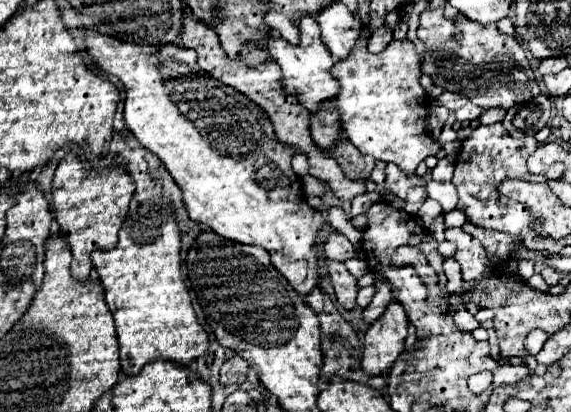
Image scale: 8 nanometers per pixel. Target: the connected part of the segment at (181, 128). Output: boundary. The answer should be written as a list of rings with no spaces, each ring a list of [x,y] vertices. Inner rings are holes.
[[[86,29],[86,45],[94,63],[104,69],[104,73],[116,75],[124,83],[126,125],[148,151],[162,159],[184,193],[190,219],[206,225],[224,239],[244,245],[260,245],[266,249],[272,257],[272,265],[302,297],[320,287],[316,245],[318,231],[326,223],[326,217],[322,211],[312,209],[306,203],[302,179],[292,171],[290,165],[294,147],[278,141],[266,111],[240,91],[216,81],[210,75],[190,73],[190,69],[200,69],[196,65],[196,53],[190,49],[182,49],[178,45],[160,49],[154,45],[136,45],[94,33],[90,29]]]

